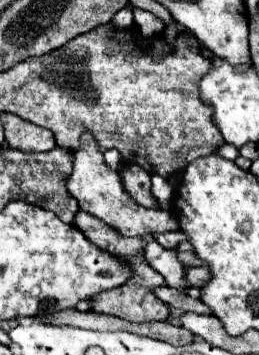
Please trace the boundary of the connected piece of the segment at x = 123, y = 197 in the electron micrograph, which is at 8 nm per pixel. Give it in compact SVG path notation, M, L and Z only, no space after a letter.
M90 133L82 135L82 147L78 151L74 151L74 171L72 171L66 187L68 187L70 195L78 201L82 211L96 215L98 219L104 219L106 225L120 231L120 235L124 235L124 237L142 237L146 233L168 233L168 231L180 229L180 223L176 221L174 213L162 211L162 209L146 209L146 207L138 205L124 191L120 175L104 165L104 157Z

